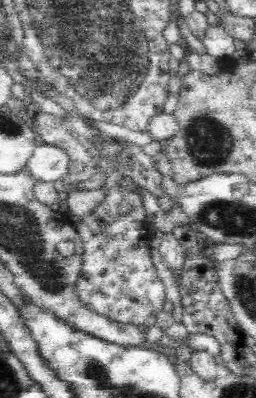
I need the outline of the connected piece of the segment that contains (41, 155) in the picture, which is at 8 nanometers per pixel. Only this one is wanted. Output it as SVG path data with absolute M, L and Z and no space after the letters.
M38 145L26 166L37 180L54 182L69 170L69 160L68 154L58 147Z

